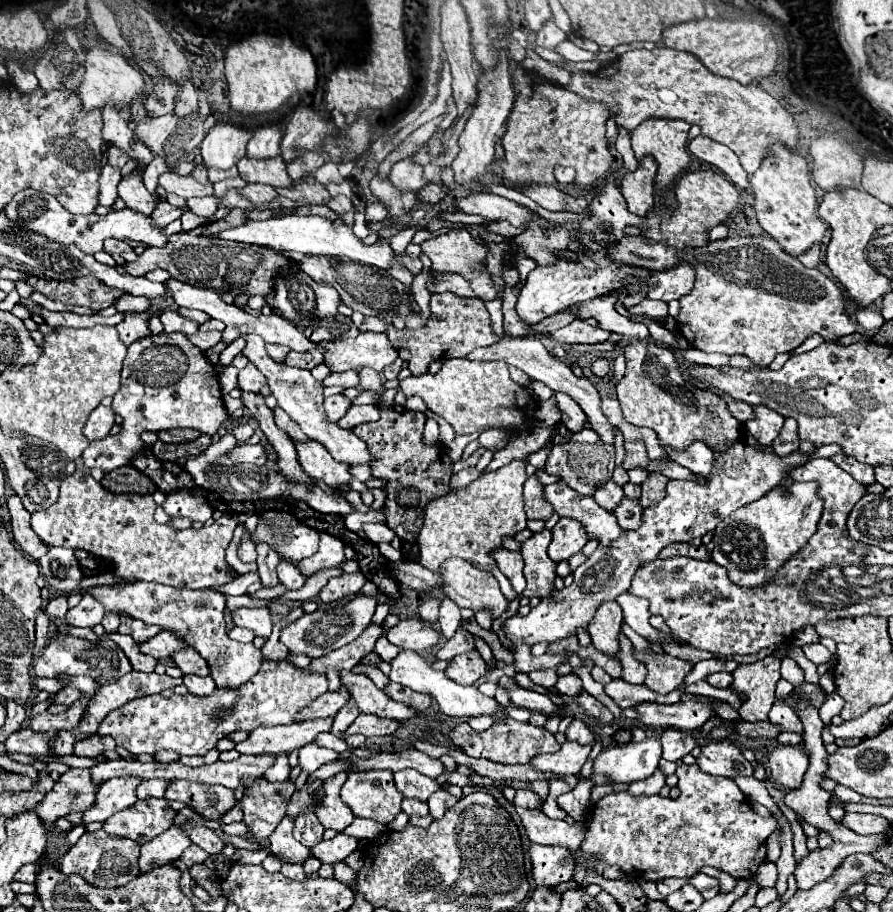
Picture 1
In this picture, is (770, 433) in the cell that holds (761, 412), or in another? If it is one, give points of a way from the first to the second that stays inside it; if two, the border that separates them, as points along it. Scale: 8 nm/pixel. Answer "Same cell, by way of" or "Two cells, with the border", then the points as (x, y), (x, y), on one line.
Same cell, by way of (764, 423)

